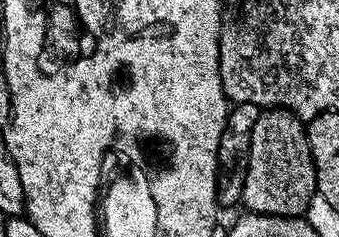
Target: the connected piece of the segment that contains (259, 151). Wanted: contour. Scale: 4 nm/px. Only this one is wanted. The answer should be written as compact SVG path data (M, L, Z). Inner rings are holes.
M288 110L262 111L251 134L247 186L241 195L244 207L262 216L300 217L316 191L317 175L306 125Z

